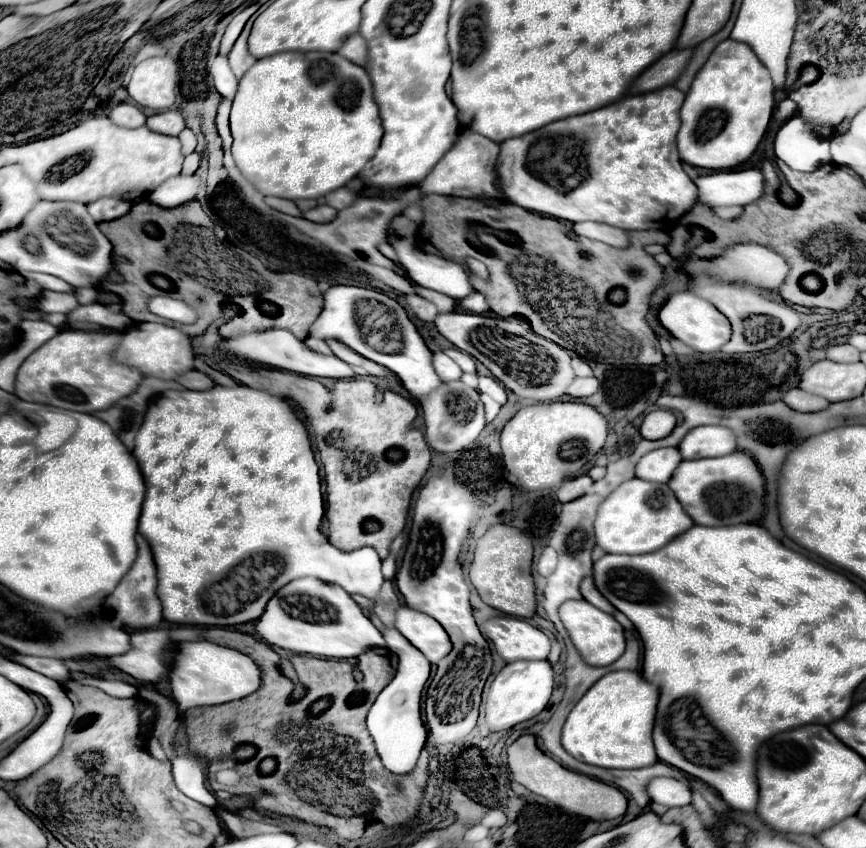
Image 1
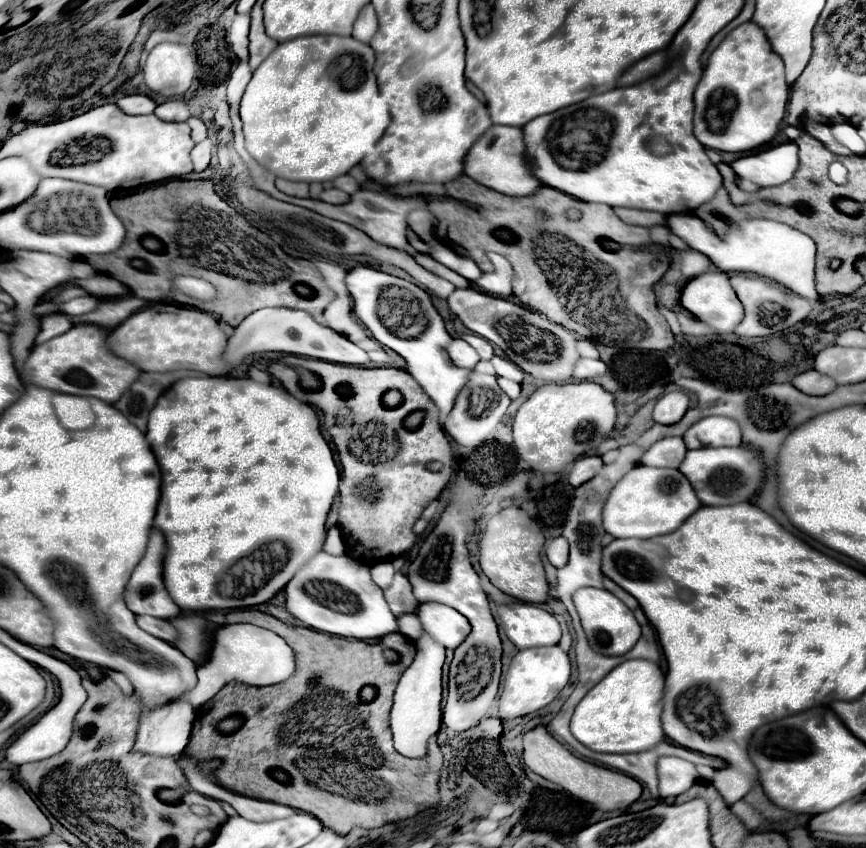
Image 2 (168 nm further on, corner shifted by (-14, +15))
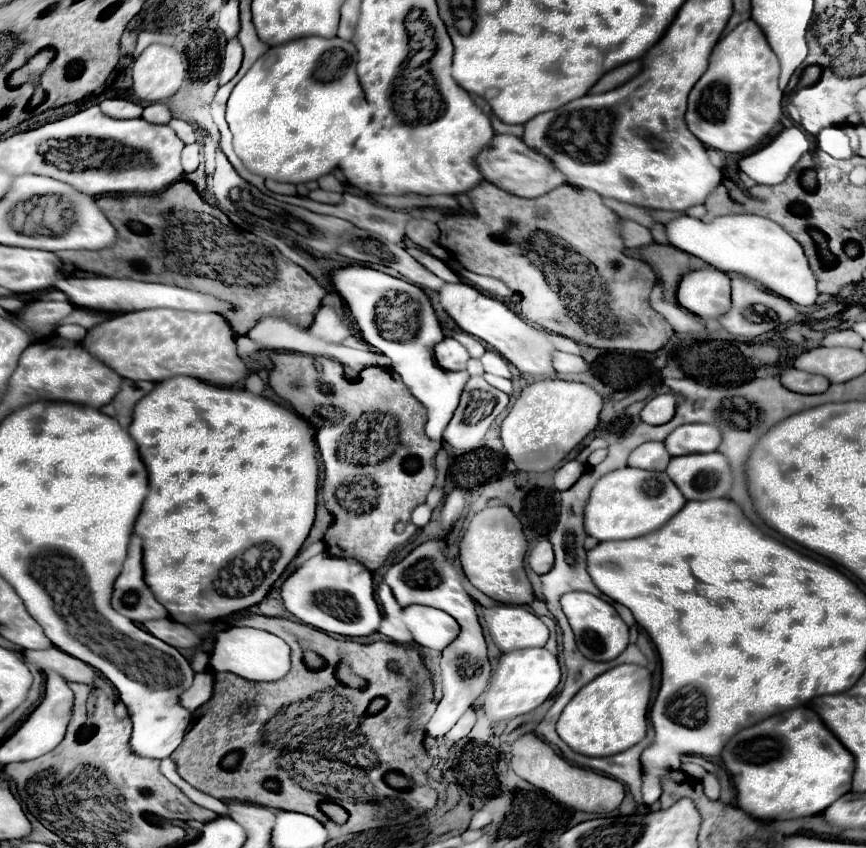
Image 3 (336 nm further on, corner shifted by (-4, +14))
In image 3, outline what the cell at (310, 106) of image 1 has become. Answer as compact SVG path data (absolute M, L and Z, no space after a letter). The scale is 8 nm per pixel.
M309 36L273 46L251 70L237 82L227 102L227 124L233 132L233 150L245 168L257 176L277 182L303 184L317 180L337 168L343 150L351 148L365 126L371 122L371 108L357 80L357 50L341 38Z

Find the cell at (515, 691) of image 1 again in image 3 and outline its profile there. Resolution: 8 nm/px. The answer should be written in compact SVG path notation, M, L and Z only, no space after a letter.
M525 648L525 650L515 650L509 654L503 654L499 658L499 664L497 664L497 668L491 676L489 688L485 692L485 700L483 700L485 716L491 722L501 722L501 720L511 720L515 716L527 714L551 696L551 692L555 690L559 680L561 680L559 662L545 648Z

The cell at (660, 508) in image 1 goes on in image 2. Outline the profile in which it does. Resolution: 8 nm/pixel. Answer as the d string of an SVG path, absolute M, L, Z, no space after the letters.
M637 465L611 489L605 503L603 527L607 533L611 533L617 539L623 537L649 539L673 533L699 507L701 503L691 483L677 469L657 469L657 467Z

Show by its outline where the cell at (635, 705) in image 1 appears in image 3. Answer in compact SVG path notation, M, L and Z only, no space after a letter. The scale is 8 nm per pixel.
M621 664L583 686L557 720L557 734L577 754L613 756L645 738L647 706L651 698L651 674L647 668Z

